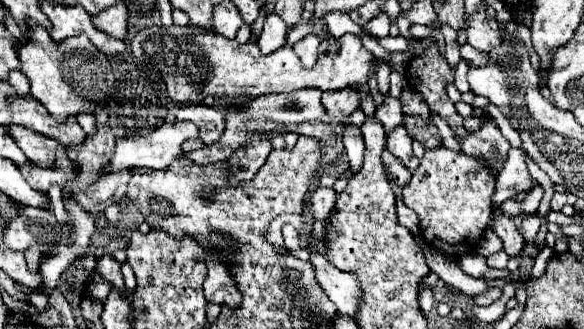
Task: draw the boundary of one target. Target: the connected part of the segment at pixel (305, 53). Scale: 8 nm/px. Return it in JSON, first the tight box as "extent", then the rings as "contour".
{"extent":[293,35,319,67],"contour":[[[307,35],[299,43],[293,45],[293,51],[301,59],[305,67],[313,67],[317,63],[317,47],[319,47],[319,37],[317,35]]]}

